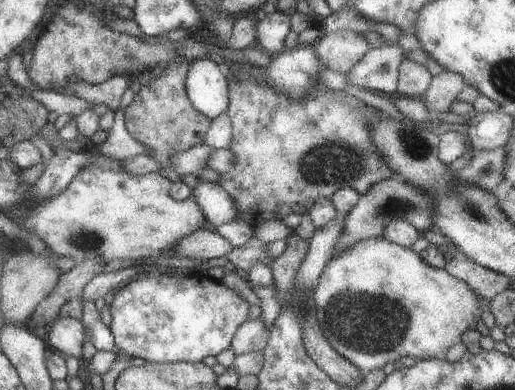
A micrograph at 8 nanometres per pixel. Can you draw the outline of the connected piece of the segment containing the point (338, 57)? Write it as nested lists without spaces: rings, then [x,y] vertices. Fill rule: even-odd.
[[[333,31],[315,42],[319,64],[335,74],[347,74],[369,50],[369,44],[352,31]]]

